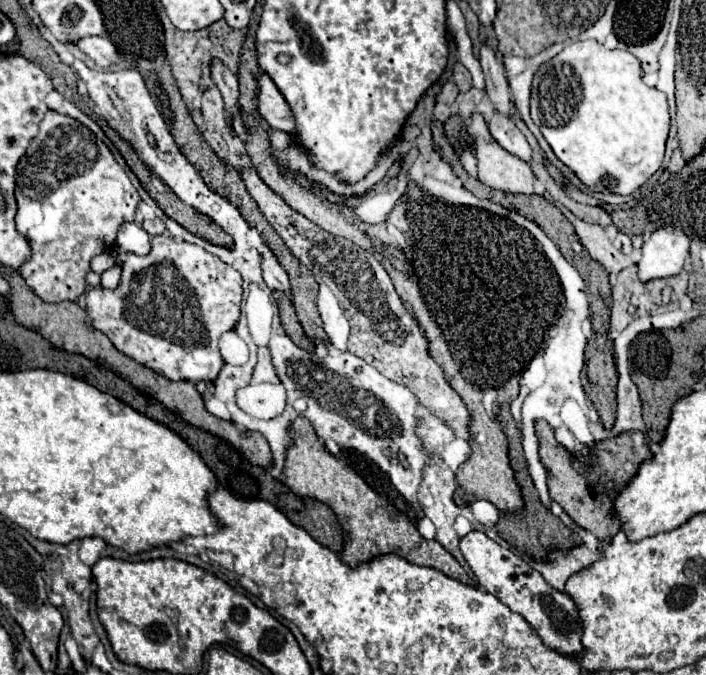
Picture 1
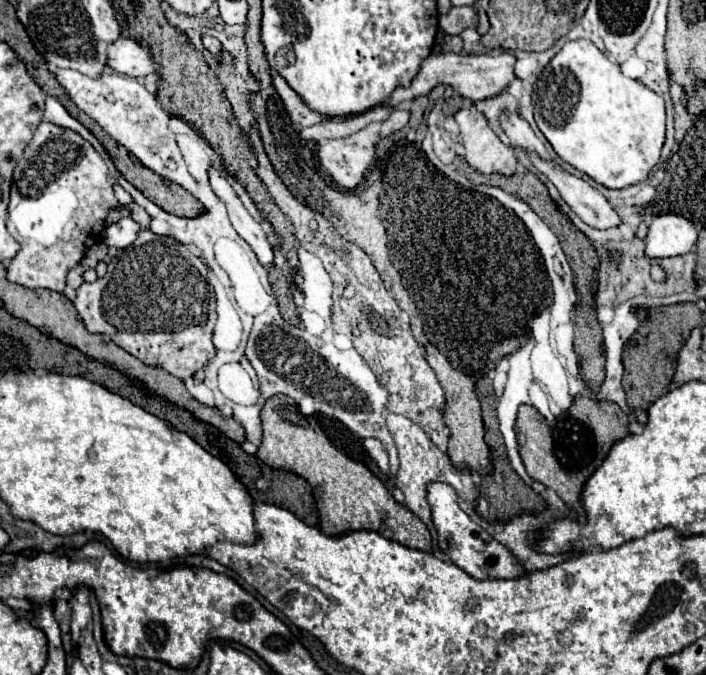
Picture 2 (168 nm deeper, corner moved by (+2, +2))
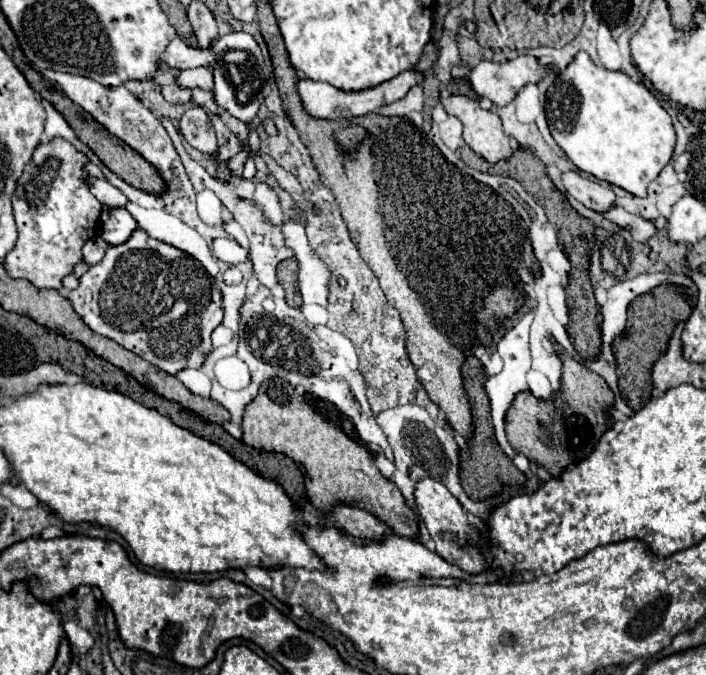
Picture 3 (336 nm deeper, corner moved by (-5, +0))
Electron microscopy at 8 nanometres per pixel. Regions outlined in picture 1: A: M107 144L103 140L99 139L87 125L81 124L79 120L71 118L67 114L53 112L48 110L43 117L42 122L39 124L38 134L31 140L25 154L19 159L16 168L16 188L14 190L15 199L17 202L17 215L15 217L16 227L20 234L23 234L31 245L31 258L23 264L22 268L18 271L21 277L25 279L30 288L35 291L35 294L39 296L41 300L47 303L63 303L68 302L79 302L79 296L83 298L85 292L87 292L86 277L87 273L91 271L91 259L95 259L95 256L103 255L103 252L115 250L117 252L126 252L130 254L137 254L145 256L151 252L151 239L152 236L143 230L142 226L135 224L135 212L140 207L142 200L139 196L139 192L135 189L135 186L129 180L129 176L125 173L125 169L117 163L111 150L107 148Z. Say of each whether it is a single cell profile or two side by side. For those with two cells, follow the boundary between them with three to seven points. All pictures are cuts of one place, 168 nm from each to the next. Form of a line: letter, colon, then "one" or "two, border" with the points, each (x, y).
A: two, border (133, 222), (125, 222), (117, 230), (113, 245), (114, 249)

